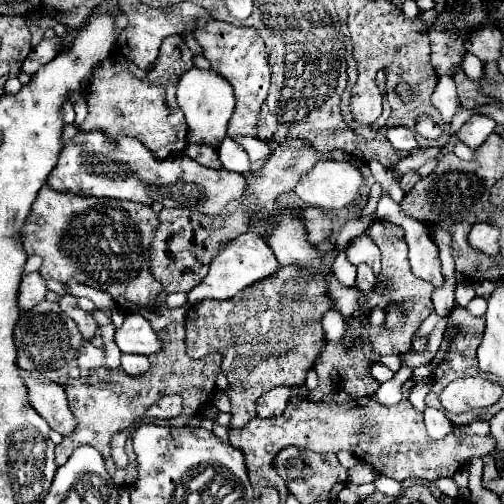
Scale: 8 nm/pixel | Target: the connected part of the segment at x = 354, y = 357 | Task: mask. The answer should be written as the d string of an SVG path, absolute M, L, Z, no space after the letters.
M356 339L356 347L352 347L352 351L348 351L348 355L344 355L344 351L340 351L338 341L326 343L326 349L322 351L322 355L314 367L314 371L318 373L318 379L320 379L320 387L310 391L310 399L322 399L324 387L328 387L328 391L342 389L344 393L348 393L350 399L372 395L378 389L378 383L368 379L368 371L364 371L364 367L368 367L368 363L370 361L360 351L360 339Z

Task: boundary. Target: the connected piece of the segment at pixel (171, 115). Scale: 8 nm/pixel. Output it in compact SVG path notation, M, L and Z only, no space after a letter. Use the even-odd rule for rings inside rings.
M172 35L164 39L160 51L160 67L154 67L150 73L138 69L128 57L116 53L106 59L92 75L92 83L88 83L84 91L84 99L88 103L88 115L80 125L82 131L104 131L110 139L136 137L144 147L148 147L156 159L166 159L174 151L184 151L188 145L188 131L182 109L174 99L174 89L178 85L180 69L194 67L194 53L188 49L182 35ZM162 65L168 65L162 69Z

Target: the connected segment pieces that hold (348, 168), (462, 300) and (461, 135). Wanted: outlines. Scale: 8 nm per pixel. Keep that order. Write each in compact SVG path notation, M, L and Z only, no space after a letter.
M318 161L296 185L296 195L312 207L342 209L360 197L362 175L348 161Z
M456 285L454 287L454 301L460 307L468 307L468 303L474 297L474 287L472 285Z
M472 115L470 121L466 121L460 131L458 131L458 139L464 141L470 149L478 149L486 137L494 131L496 121L490 119L488 115Z

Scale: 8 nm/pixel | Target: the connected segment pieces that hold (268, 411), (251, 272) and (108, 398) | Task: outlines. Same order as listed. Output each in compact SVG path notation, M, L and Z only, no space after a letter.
M274 387L268 393L264 393L258 401L258 417L278 417L286 409L286 401L290 397L288 387Z
M248 231L220 247L216 259L212 259L212 263L210 263L208 275L202 279L202 283L198 287L194 287L188 293L188 303L198 303L202 299L230 299L236 293L240 293L242 289L272 277L276 271L278 271L278 263L276 263L276 257L272 255L272 251L268 249L266 241L260 235L256 235L254 231Z
M172 323L168 325L160 337L166 339L164 355L150 355L150 369L140 377L132 377L122 369L104 369L98 367L94 369L84 381L80 379L68 379L66 383L66 393L68 393L68 403L72 413L78 419L78 427L72 435L64 435L62 443L56 445L56 465L66 463L66 459L72 455L76 447L82 445L92 445L98 449L106 461L106 469L112 475L116 485L132 485L136 481L136 469L120 469L114 465L114 459L110 457L110 441L116 433L128 429L140 415L148 411L150 405L154 405L160 397L178 393L182 395L183 412L169 423L171 427L180 428L187 425L189 420L200 413L200 409L208 403L214 403L216 395L216 377L222 373L220 363L222 355L220 353L210 353L202 359L190 359L186 355L186 337L184 337L184 325L182 323Z

